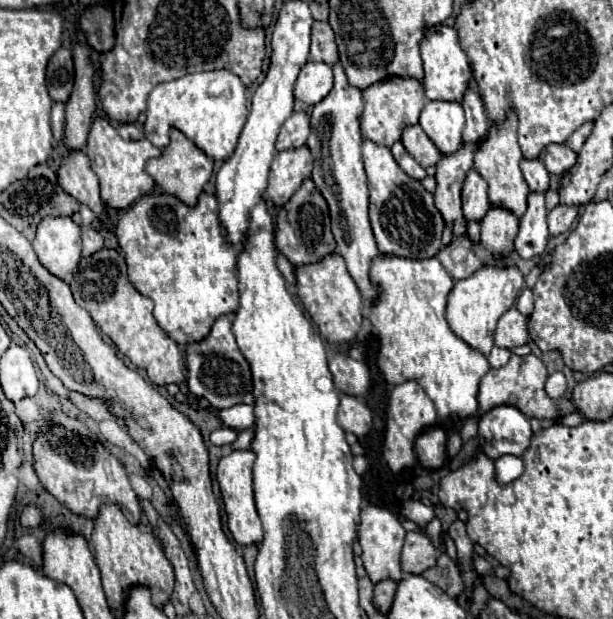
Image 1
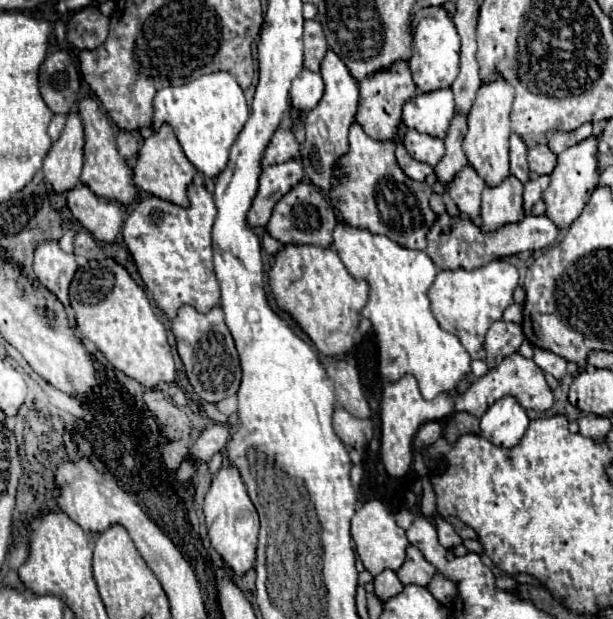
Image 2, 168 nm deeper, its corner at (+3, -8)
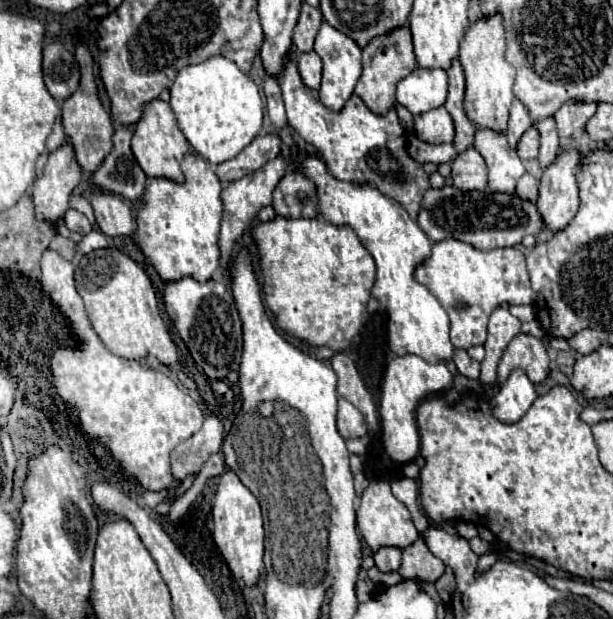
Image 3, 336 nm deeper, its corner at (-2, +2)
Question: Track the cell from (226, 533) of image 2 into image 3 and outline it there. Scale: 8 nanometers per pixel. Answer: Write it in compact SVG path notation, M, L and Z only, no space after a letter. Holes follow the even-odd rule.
M226 471L220 477L214 503L212 503L212 519L214 519L214 543L222 557L228 561L230 571L236 579L242 579L246 587L254 587L262 573L262 555L264 555L264 523L258 499L250 493L248 487L242 485L234 471Z

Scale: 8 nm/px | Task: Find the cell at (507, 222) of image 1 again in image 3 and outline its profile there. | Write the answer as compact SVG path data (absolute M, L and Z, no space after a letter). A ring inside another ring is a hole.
M476 129L474 147L488 165L488 185L494 193L514 193L516 181L524 175L524 165L508 145L506 135L494 129Z

